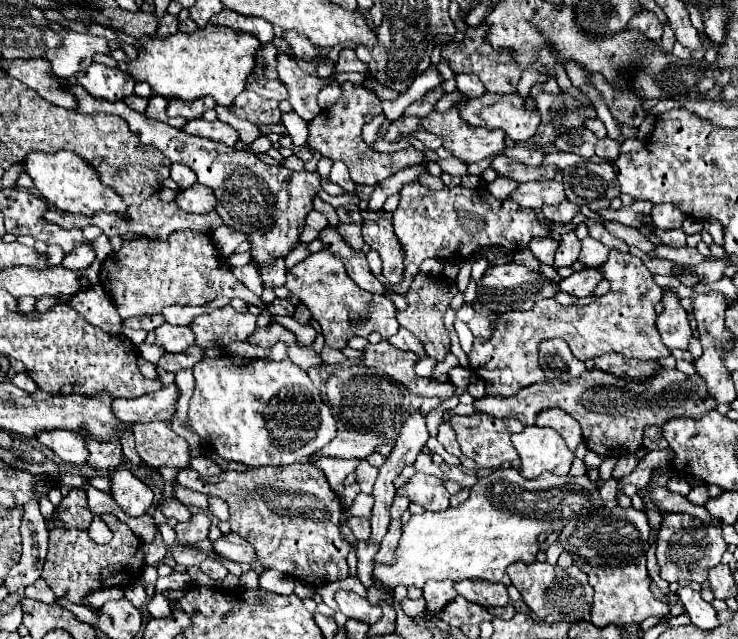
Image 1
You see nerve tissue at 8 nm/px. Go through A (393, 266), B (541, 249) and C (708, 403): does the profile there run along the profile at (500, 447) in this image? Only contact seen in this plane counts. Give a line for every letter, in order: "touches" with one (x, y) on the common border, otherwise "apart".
A: apart
B: apart
C: touches (502, 417)

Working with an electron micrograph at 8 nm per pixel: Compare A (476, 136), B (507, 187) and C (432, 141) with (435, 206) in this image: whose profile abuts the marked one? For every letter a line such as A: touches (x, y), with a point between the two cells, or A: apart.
A: apart
B: touches (493, 195)
C: apart

